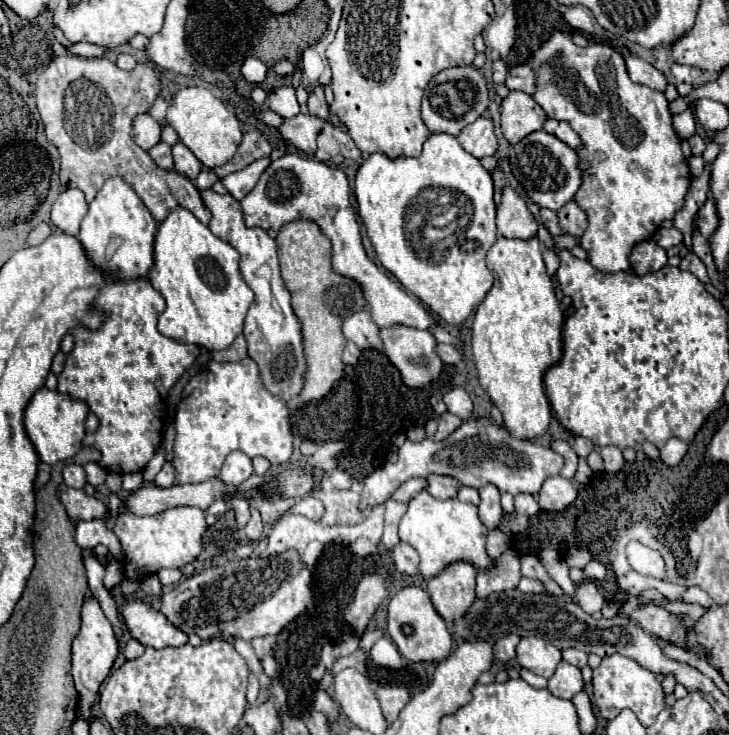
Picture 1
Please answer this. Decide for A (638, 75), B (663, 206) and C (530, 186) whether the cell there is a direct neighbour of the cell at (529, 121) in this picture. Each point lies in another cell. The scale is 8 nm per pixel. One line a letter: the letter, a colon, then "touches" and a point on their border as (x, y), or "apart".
A: apart
B: touches (539, 106)
C: touches (526, 136)

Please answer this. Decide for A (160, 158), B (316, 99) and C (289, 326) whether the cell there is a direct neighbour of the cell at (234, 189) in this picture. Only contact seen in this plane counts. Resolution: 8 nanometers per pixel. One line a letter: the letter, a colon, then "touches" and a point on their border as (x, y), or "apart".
A: apart
B: apart
C: touches (232, 197)

